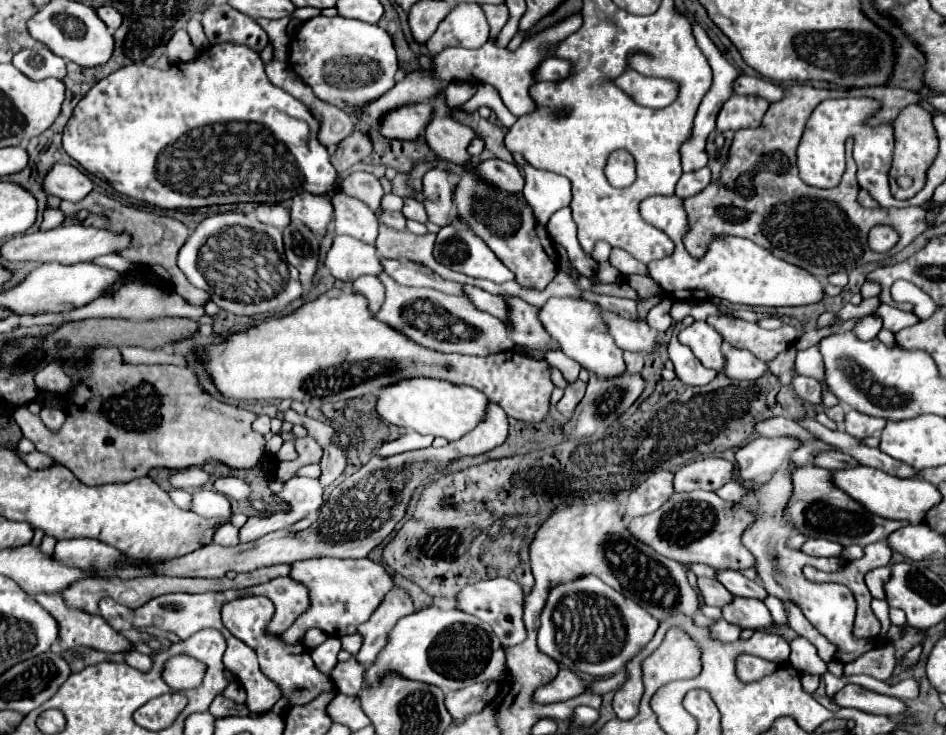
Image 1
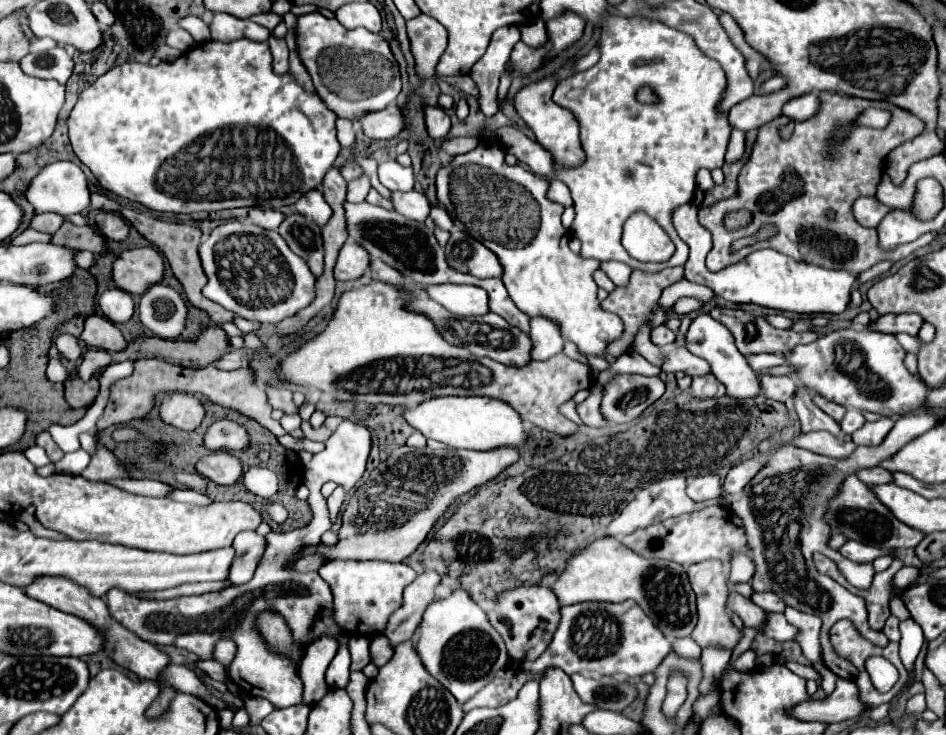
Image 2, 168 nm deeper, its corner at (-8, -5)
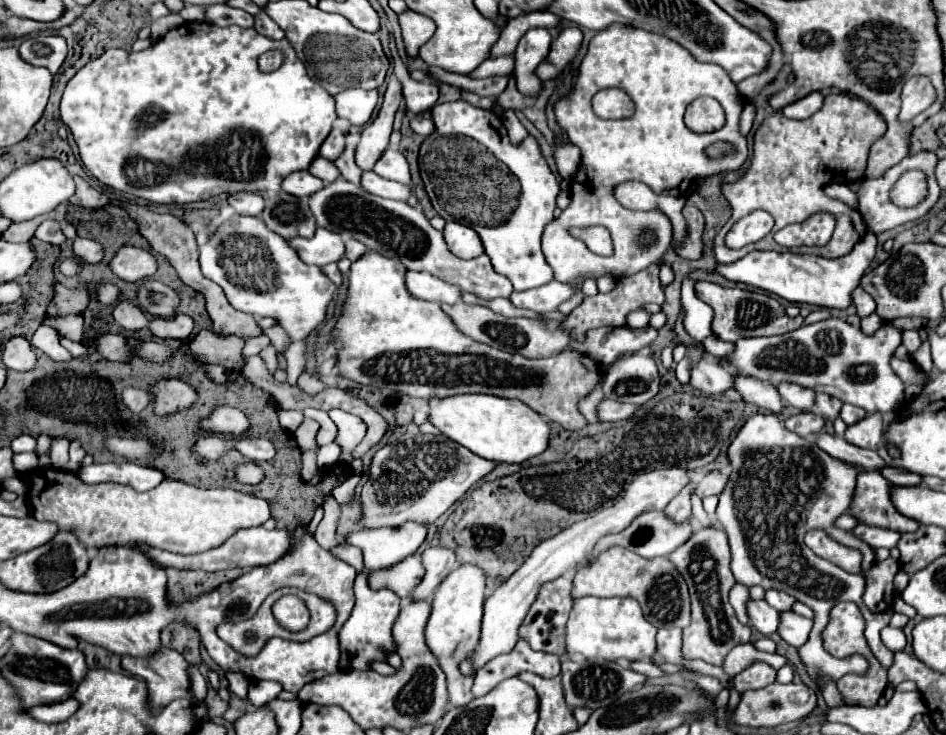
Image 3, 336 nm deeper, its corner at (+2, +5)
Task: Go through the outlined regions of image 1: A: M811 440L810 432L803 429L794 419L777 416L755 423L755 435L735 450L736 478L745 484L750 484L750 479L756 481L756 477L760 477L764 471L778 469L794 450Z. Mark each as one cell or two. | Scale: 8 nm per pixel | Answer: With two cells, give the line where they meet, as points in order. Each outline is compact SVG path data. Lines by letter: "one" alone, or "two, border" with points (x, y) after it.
A: two, border (755, 435), (772, 437), (788, 435), (803, 442)

